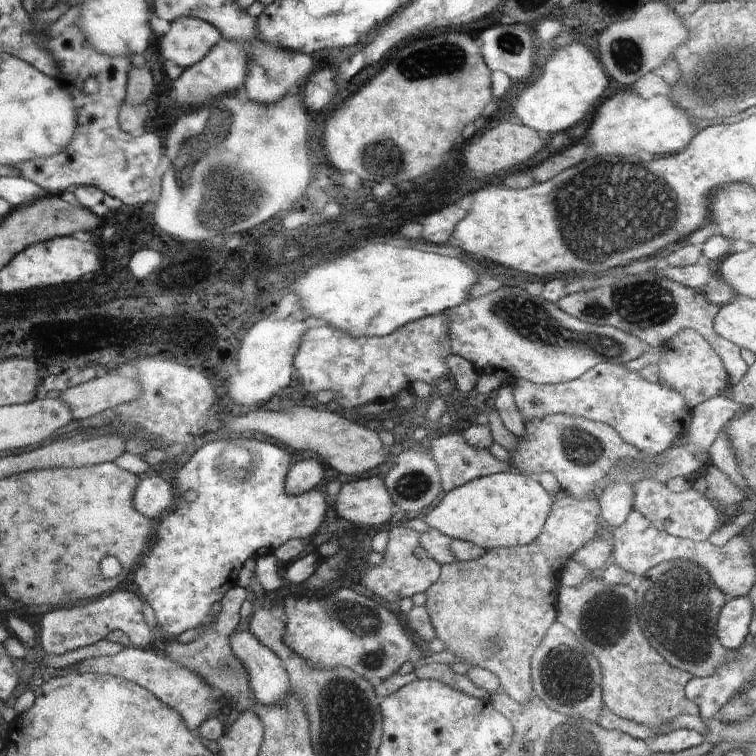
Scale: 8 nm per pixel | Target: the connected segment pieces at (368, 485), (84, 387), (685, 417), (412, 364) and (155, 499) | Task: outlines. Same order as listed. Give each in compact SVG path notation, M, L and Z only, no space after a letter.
M380 477L342 482L335 511L346 522L372 531L381 524L390 526L390 520L395 522L398 518L393 514L392 496Z
M106 374L63 390L59 398L67 403L74 420L84 420L118 405L132 402L141 393L136 379Z
M601 362L580 377L551 385L518 381L513 387L522 421L541 419L554 413L569 414L591 421L612 425L623 441L635 446L646 456L654 457L670 448L678 435L686 433L692 421L692 409L685 405L682 395L659 382L651 383L624 365Z
M435 314L430 316L430 318L421 318L417 321L412 321L402 325L400 329L396 329L391 335L386 335L383 337L353 337L344 334L340 329L326 326L326 324L312 324L309 329L305 332L304 337L300 342L301 347L298 349L296 354L296 358L294 358L293 366L295 377L301 382L301 392L302 394L308 394L309 396L315 395L320 390L332 390L336 395L334 399L339 403L340 406L346 410L349 414L354 414L354 408L356 406L362 406L362 404L366 404L367 402L384 402L386 400L392 400L393 396L402 389L412 389L411 382L413 380L423 380L432 386L436 382L436 380L444 380L447 379L452 381L452 374L450 369L444 362L444 358L451 354L451 345L449 344L449 324L446 324L448 320L446 320L446 316L444 314Z
M158 475L140 480L134 493L134 506L146 514L146 518L160 518L172 504L172 486Z

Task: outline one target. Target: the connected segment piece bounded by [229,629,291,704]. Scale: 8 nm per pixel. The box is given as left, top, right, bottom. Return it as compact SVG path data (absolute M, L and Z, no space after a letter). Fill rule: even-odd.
M235 629L229 641L234 654L250 669L251 691L260 702L270 704L290 692L289 673L281 658L252 631Z

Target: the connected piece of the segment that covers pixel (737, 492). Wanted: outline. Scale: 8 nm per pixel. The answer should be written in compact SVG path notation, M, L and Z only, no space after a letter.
M709 463L705 481L707 491L704 493L711 502L717 501L720 505L732 506L746 499L746 491L738 488L721 470Z

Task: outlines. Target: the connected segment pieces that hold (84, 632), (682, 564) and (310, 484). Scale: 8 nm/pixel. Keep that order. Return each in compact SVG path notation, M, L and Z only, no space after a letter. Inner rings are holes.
M114 590L114 594L104 595L100 600L88 601L82 606L57 607L48 610L41 618L38 626L38 641L43 654L66 654L83 646L90 646L98 640L108 639L112 632L125 632L134 647L145 647L150 640L150 628L142 616L142 602L134 592Z
M668 561L654 566L642 575L642 582L636 591L637 613L640 627L648 641L670 662L672 666L689 672L693 677L711 677L727 662L733 661L737 652L727 649L717 637L717 622L720 608L729 600L724 591L715 585L709 572L694 561Z
M306 459L299 461L288 472L285 478L285 489L288 494L298 496L309 493L322 482L324 463L318 460Z

